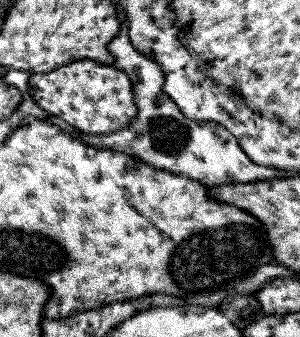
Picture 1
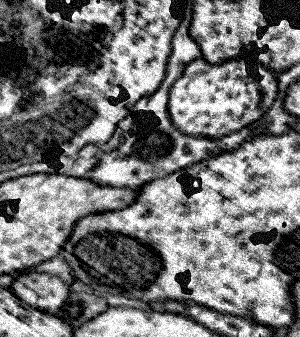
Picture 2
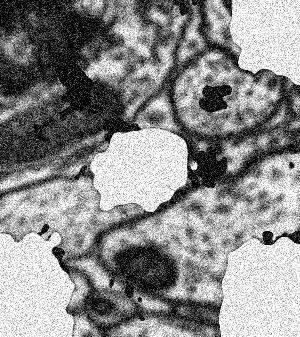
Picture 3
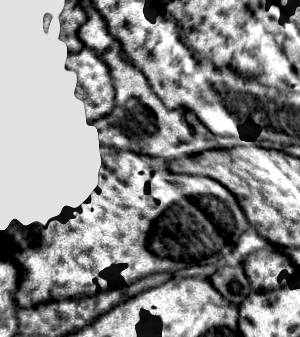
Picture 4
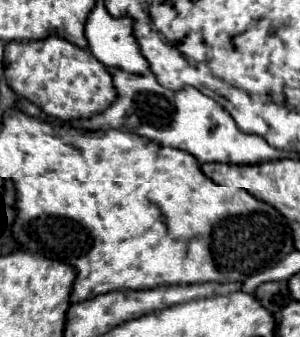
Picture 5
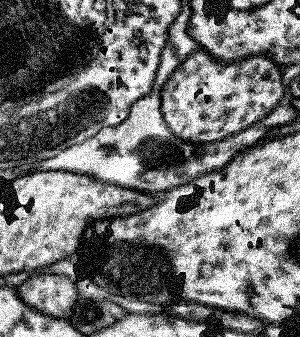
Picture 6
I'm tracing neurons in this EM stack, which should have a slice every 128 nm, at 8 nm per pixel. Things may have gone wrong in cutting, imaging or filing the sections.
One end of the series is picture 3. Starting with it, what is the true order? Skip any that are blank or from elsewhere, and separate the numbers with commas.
3, 6, 2, 4, 1, 5

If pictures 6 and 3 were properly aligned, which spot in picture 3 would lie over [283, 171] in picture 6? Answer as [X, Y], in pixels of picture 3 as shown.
[287, 175]

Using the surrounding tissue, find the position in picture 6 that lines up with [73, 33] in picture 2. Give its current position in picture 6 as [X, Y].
[72, 36]

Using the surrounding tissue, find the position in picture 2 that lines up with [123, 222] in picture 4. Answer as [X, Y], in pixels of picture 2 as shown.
[166, 242]

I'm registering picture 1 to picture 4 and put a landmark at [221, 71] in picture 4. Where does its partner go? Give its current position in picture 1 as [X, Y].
[243, 105]

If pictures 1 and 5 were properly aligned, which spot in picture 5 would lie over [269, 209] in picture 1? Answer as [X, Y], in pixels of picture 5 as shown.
[275, 201]

